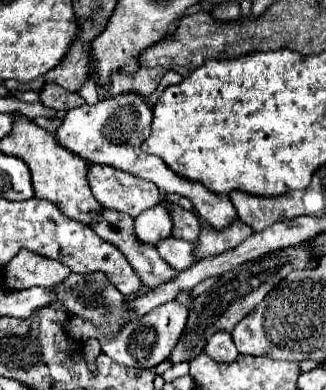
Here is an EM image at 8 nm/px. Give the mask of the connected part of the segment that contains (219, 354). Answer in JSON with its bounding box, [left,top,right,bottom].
[203,330,239,362]

